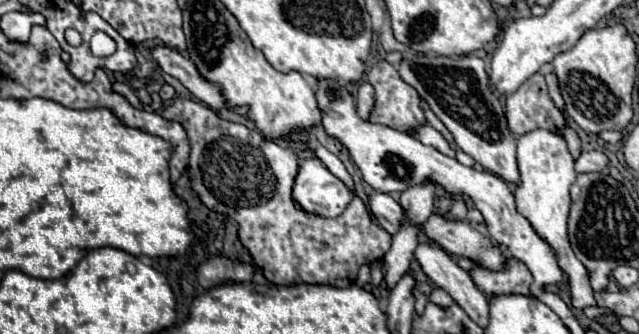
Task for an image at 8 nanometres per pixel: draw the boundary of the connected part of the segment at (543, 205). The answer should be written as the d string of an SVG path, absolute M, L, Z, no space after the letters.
M534 130L526 136L518 138L518 170L520 170L520 184L514 188L516 208L522 216L528 218L536 234L548 242L556 254L560 268L568 274L570 288L572 288L572 304L576 308L594 306L596 300L592 296L592 288L586 276L584 264L576 258L568 242L568 208L570 208L570 186L576 180L574 172L574 158L564 142L562 136L554 136L546 130Z

